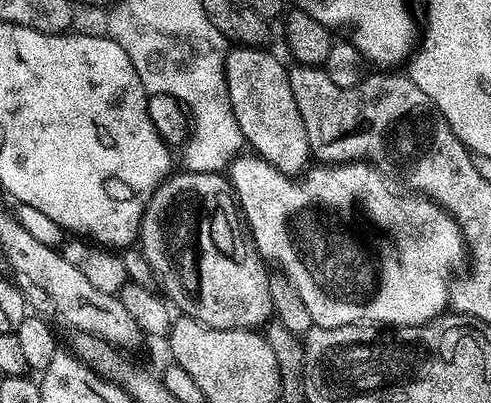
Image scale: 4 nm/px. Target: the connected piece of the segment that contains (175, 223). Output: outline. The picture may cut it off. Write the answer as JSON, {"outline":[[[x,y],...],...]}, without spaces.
{"outline":[[[178,172],[156,188],[144,211],[138,237],[153,274],[160,279],[163,295],[177,309],[180,307],[183,315],[211,328],[256,330],[267,325],[274,316],[268,285],[270,272],[264,269],[265,261],[252,240],[252,231],[240,211],[231,179],[218,172]]]}

